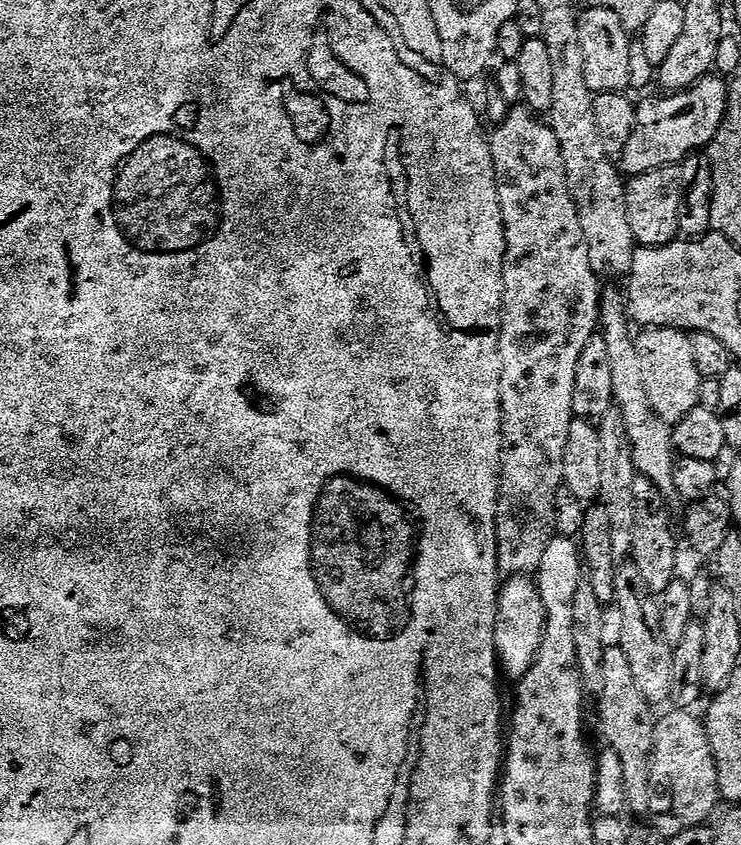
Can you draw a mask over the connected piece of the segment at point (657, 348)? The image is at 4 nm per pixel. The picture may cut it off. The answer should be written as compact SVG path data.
M648 328L636 336L636 349L642 358L642 375L646 377L646 394L650 396L650 406L659 414L661 421L675 426L686 414L700 404L702 381L698 366L694 366L692 337L687 331L678 328Z

